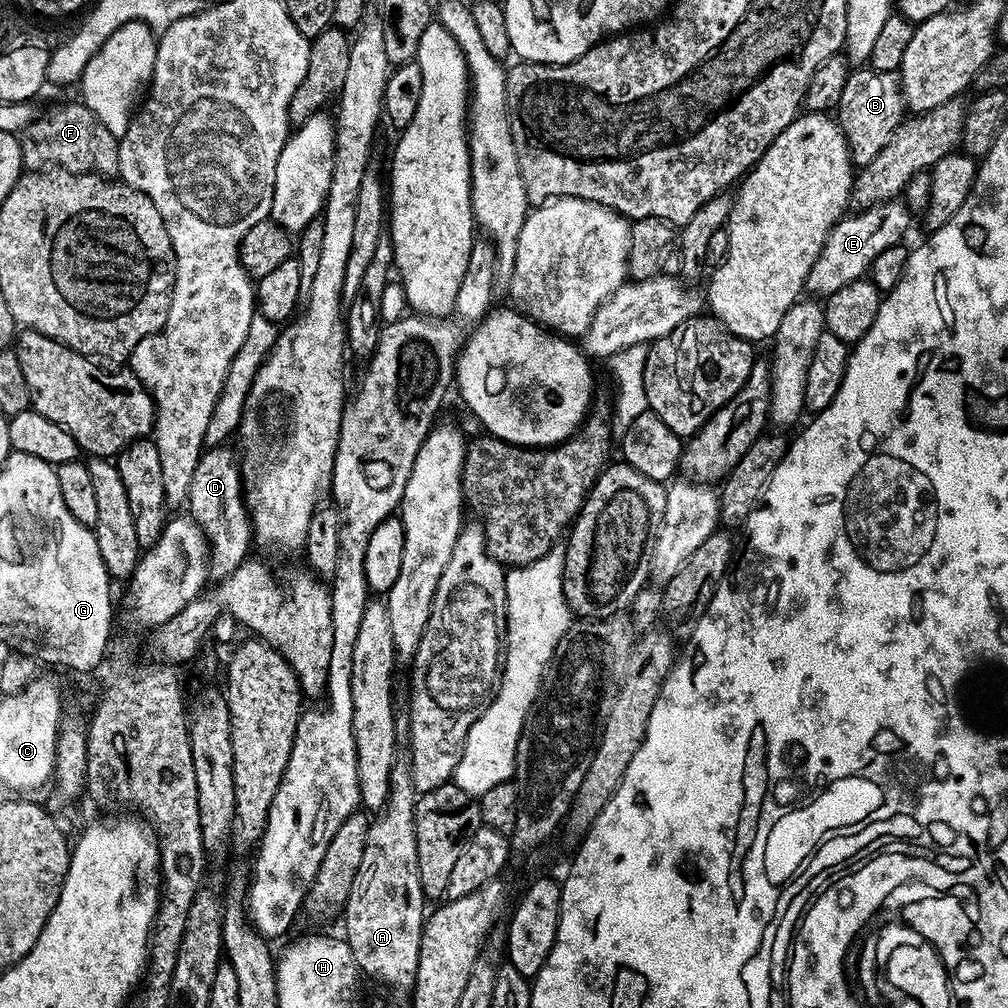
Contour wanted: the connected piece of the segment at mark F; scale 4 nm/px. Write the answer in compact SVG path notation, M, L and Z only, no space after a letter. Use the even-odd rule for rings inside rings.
M82 102L60 104L52 108L48 116L37 115L18 135L24 167L28 170L40 170L45 166L55 166L65 172L91 172L97 176L112 178L119 173L118 150L120 142L117 136L110 134L102 122Z

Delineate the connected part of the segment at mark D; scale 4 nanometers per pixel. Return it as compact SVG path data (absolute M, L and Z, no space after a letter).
M228 446L205 447L195 467L186 501L187 513L204 532L210 553L210 572L216 578L229 576L250 556L252 521L248 505L244 503L238 456L233 452Z

